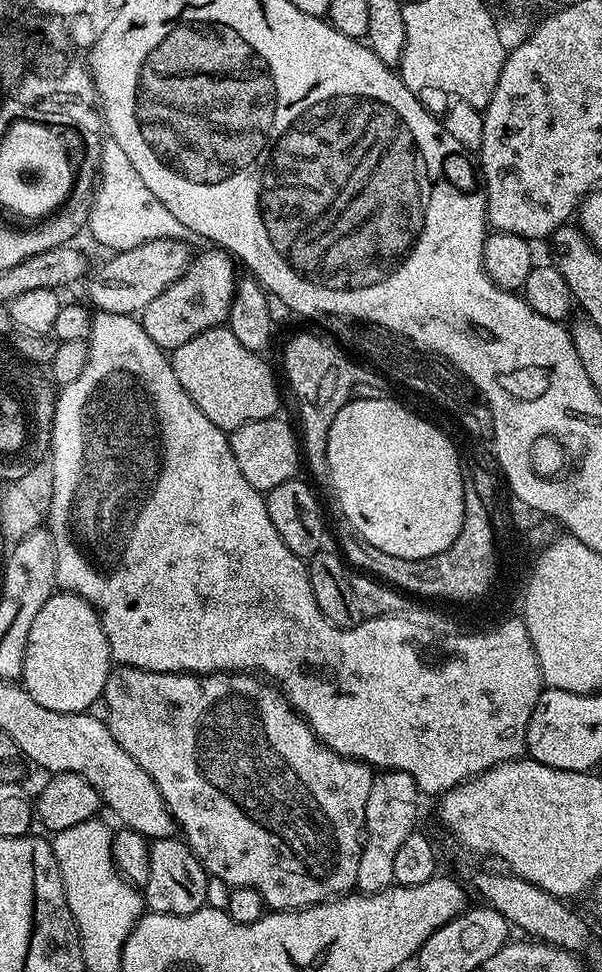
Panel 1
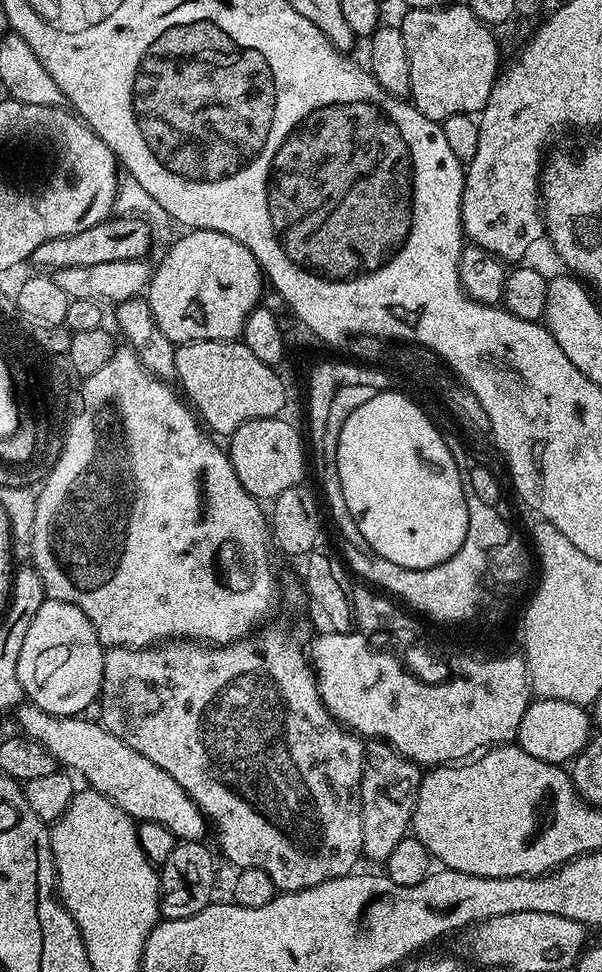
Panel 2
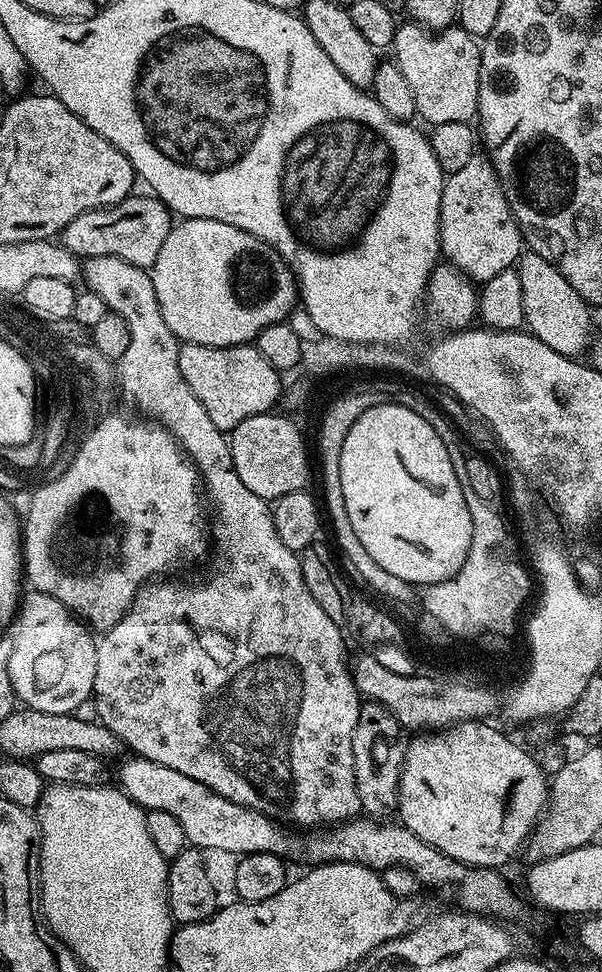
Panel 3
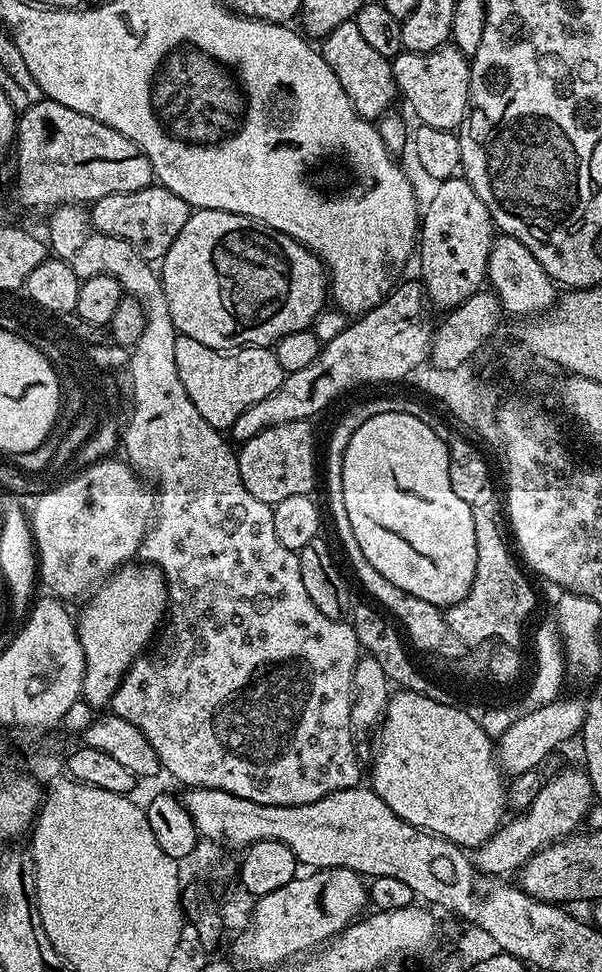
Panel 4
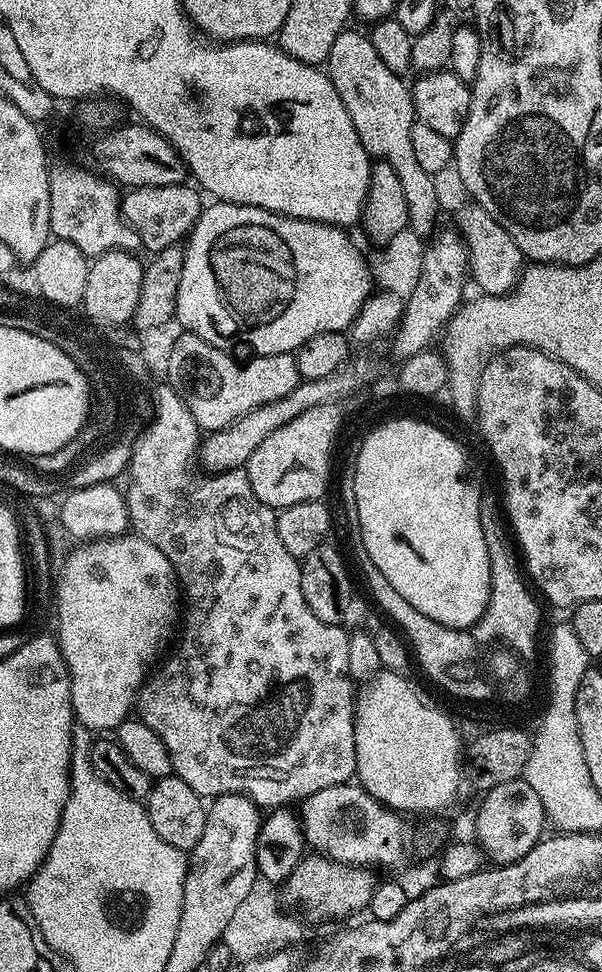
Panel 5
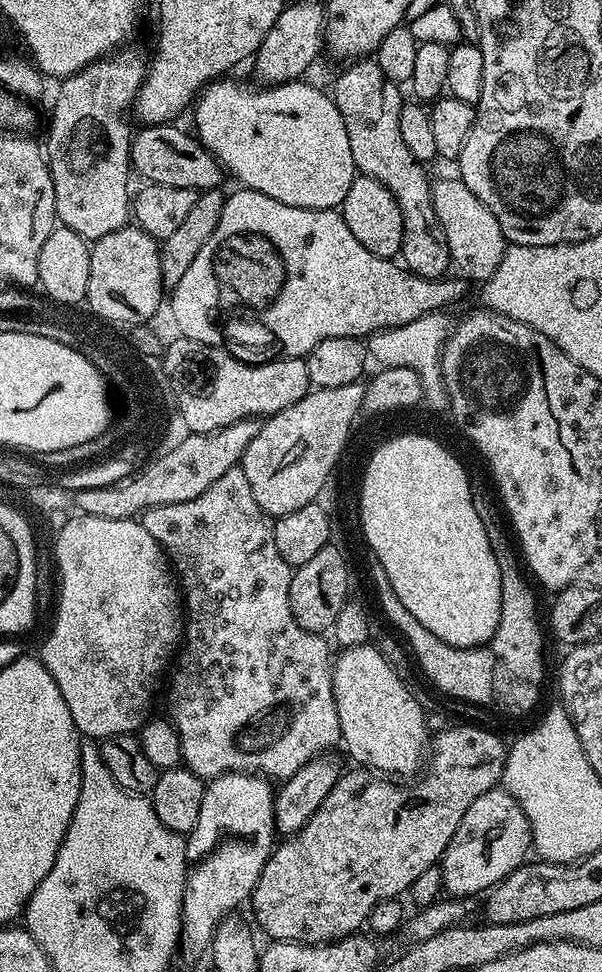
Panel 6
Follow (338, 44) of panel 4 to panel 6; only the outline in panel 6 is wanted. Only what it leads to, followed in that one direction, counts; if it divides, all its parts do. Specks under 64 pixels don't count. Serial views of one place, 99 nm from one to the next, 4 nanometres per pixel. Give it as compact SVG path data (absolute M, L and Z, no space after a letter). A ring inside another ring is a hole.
M372 58L353 59L341 70L336 85L330 88L330 95L346 122L350 154L354 154L357 173L380 180L401 210L402 240L399 255L403 267L418 276L440 278L445 275L444 267L450 264L448 243L434 214L432 184L424 173L425 165L416 160L410 150L406 150L406 142L402 142L402 130L398 130L398 114L406 103L405 97L400 97L400 92L401 85L386 78Z

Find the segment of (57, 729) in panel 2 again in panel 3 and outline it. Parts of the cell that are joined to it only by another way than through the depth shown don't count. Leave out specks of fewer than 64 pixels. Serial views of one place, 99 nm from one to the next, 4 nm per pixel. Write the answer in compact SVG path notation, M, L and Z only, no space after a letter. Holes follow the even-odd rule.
M133 755L131 759L119 761L120 791L148 812L166 810L166 814L174 814L174 818L182 822L189 845L201 850L213 848L216 852L233 852L236 858L252 852L273 852L275 856L283 857L284 852L299 850L299 842L284 832L288 831L285 825L266 813L230 802L230 798L222 798L222 794L202 786L202 782L194 782L194 778L186 778L186 774L178 774L178 770L170 770L170 766L150 762L144 756Z

